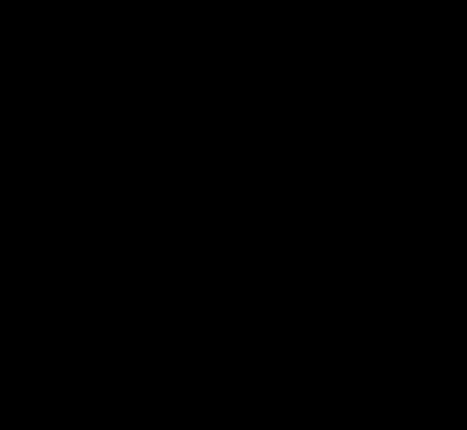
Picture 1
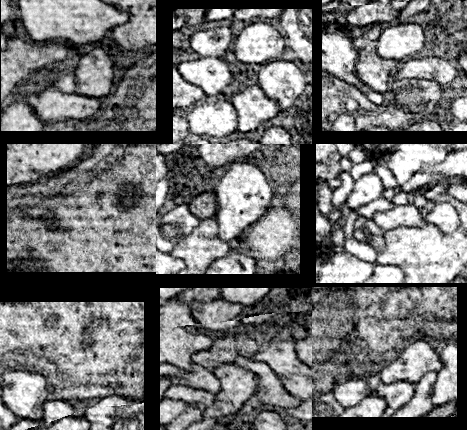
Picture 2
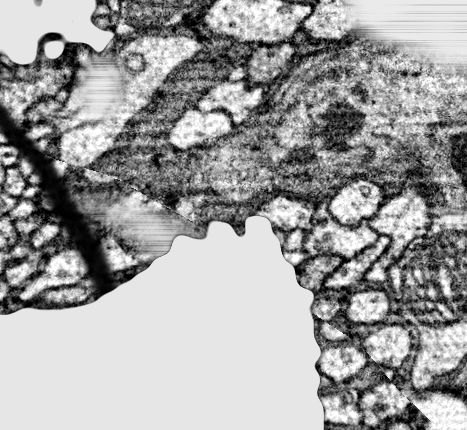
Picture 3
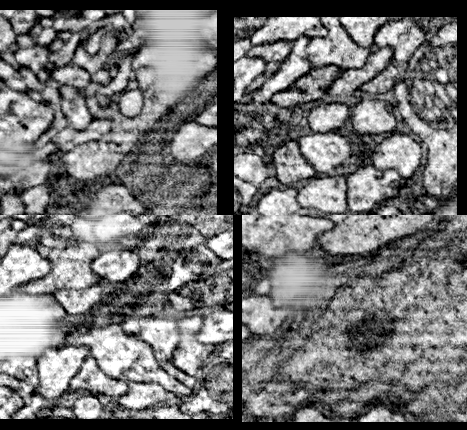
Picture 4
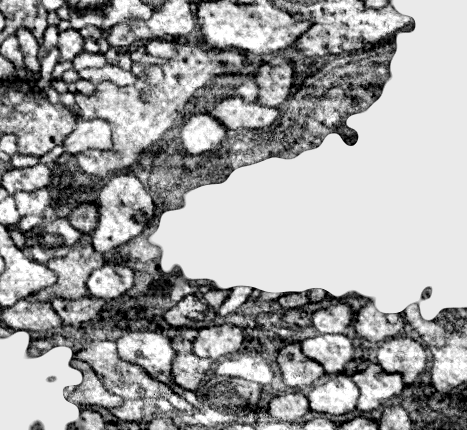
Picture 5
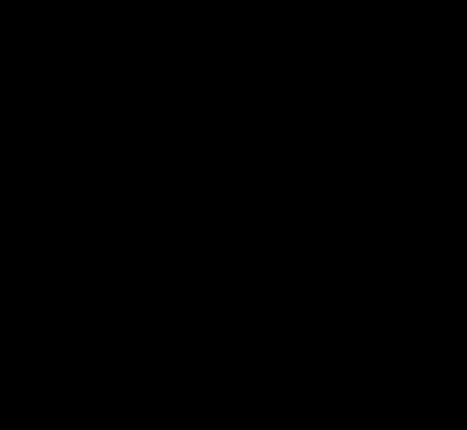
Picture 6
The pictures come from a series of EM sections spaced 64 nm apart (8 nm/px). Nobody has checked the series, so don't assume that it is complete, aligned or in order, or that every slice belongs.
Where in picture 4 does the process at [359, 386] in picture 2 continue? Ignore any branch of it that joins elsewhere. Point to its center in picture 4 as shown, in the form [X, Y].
[227, 246]

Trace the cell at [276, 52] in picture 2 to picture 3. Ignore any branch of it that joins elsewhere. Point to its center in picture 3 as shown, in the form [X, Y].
[366, 306]

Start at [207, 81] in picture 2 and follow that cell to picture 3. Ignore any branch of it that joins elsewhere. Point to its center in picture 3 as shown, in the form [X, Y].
[343, 363]

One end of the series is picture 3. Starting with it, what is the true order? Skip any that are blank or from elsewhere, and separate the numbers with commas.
3, 4, 5, 2

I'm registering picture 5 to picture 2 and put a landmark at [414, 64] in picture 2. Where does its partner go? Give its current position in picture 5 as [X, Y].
[228, 365]

